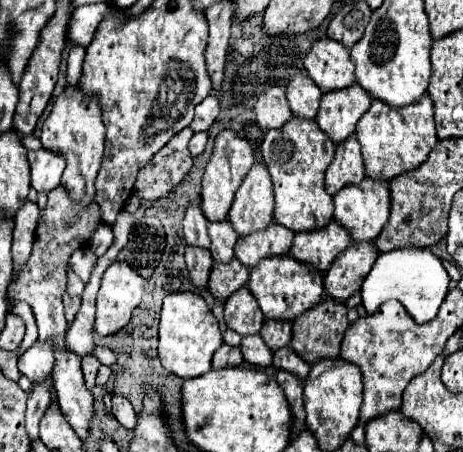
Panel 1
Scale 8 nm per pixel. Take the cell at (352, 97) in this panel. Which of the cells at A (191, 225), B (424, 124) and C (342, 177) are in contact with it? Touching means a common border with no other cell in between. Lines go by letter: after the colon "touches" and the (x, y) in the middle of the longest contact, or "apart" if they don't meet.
A: apart
B: touches (362, 115)
C: touches (345, 138)

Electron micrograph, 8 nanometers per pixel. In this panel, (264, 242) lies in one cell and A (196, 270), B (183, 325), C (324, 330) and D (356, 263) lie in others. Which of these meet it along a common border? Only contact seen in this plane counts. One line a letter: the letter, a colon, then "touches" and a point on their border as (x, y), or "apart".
A: apart
B: apart
C: apart
D: apart

